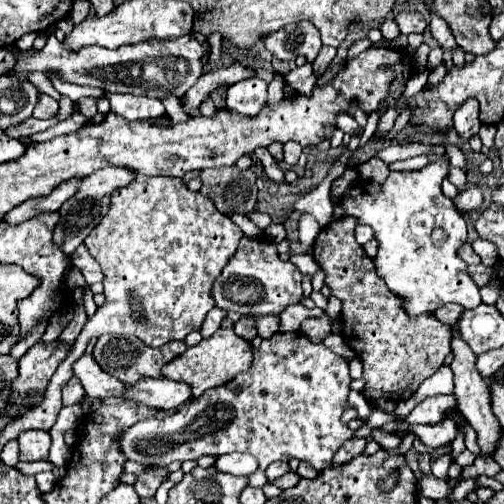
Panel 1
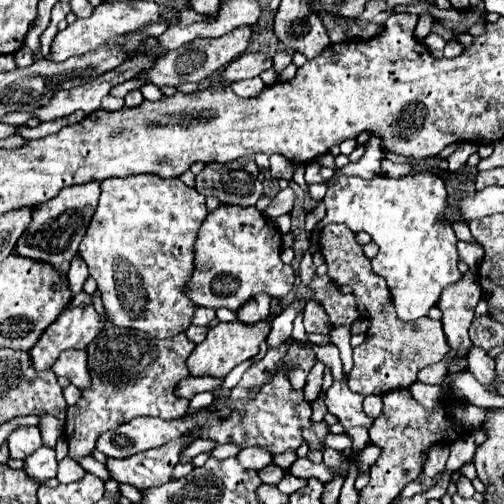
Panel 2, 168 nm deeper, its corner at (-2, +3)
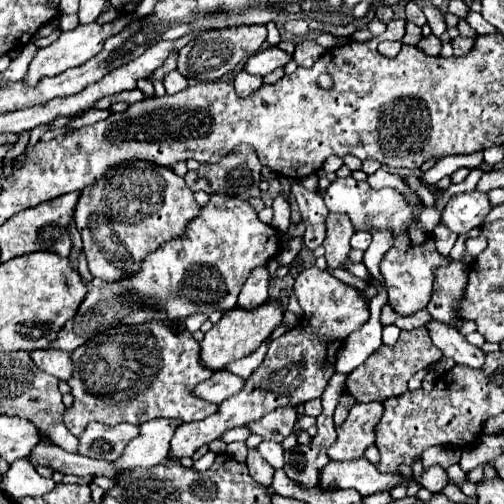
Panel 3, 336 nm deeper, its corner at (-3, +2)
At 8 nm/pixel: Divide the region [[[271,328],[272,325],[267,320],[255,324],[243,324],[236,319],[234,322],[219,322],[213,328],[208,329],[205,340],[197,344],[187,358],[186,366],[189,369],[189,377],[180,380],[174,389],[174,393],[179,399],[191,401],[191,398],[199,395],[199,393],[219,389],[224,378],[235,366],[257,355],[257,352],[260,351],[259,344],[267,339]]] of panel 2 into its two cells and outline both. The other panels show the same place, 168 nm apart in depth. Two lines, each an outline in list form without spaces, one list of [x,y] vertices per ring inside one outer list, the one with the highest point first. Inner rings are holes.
[[[238,319],[234,322],[219,322],[213,328],[208,329],[205,340],[197,344],[189,358],[187,358],[186,366],[189,369],[190,376],[226,378],[227,374],[235,366],[257,355],[257,352],[260,351],[259,344],[267,339],[271,328],[272,325],[267,320],[256,322],[255,324],[243,324]]]
[[[200,376],[189,377],[184,380],[180,380],[177,387],[174,389],[174,393],[179,399],[189,399],[199,395],[199,393],[205,393],[206,391],[216,391],[220,388],[224,381],[223,377],[214,376]]]

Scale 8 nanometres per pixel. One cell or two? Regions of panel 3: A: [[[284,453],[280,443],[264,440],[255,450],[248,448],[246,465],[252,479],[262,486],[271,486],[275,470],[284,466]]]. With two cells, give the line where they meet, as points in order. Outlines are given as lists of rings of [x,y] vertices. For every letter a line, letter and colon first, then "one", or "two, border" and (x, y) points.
A: two, border (256, 449), (265, 460), (275, 469)

